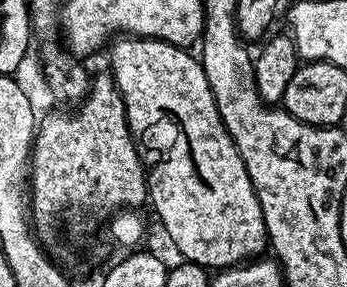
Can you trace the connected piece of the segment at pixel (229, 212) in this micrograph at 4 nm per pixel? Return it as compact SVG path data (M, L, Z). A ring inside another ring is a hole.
M124 35L116 39L110 48L109 72L119 88L119 97L123 99L131 136L149 169L150 207L155 207L161 228L176 243L186 263L222 270L262 257L269 241L261 202L253 190L245 162L223 125L202 63L196 57L194 60L186 47L156 40L154 36Z

